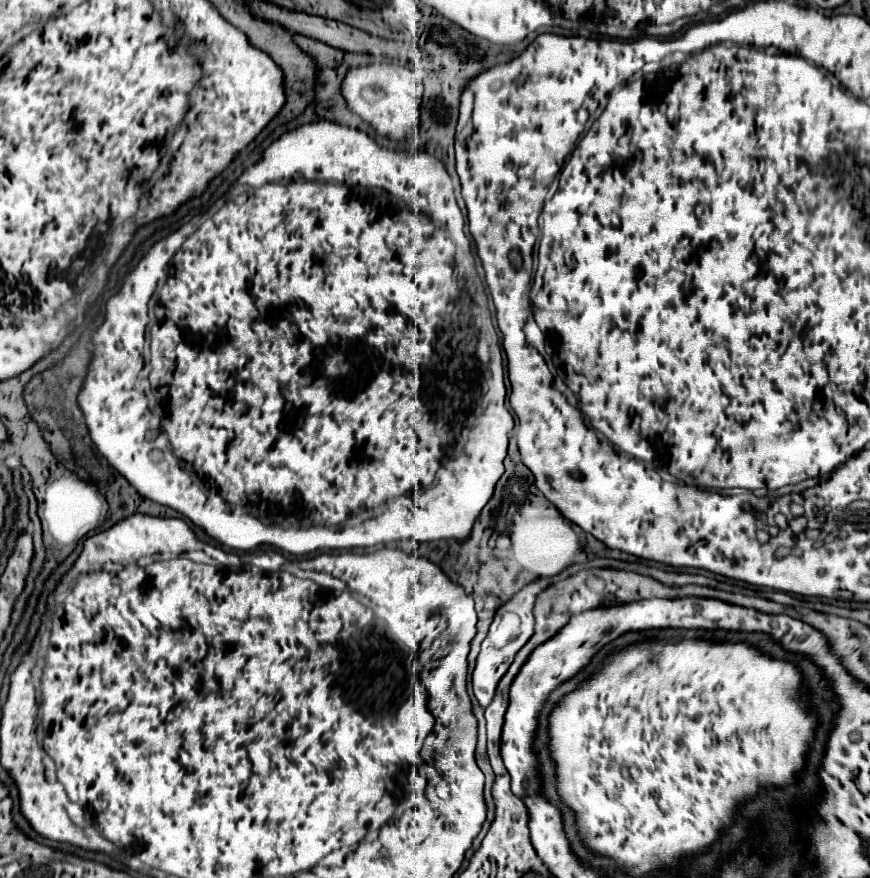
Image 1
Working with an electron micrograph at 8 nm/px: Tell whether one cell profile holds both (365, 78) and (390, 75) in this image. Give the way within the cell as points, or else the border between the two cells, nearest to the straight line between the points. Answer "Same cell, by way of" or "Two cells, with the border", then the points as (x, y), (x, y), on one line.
Same cell, by way of (377, 77)

